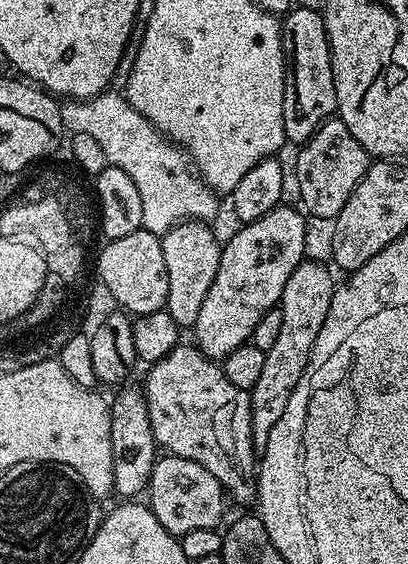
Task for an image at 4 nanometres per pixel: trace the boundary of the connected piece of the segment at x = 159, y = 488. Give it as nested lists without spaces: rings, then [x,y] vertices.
[[[175,454],[159,457],[152,468],[149,494],[150,511],[172,535],[181,536],[193,532],[195,528],[218,528],[223,525],[223,488],[216,480],[216,476],[212,476],[208,468],[196,464],[196,460],[184,460]]]

